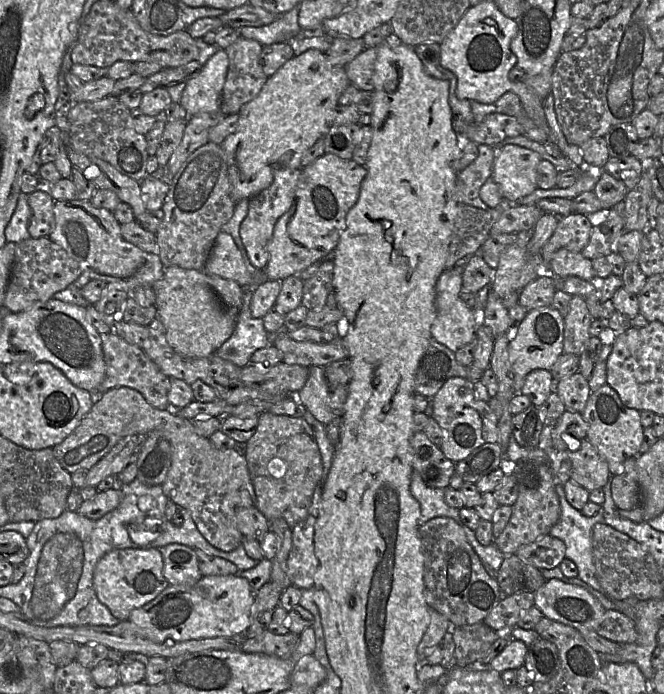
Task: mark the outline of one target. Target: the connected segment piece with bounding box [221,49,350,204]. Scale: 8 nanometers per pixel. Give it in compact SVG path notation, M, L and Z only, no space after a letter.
M316 49L295 55L267 79L259 94L241 108L236 131L221 144L231 184L231 197L235 204L242 199L249 200L268 188L273 182L275 171L303 168L303 154L319 138L326 136L331 127L332 112L349 84L345 68L332 65L327 55Z

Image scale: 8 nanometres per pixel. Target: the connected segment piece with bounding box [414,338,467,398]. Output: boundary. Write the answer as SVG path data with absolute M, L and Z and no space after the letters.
M432 338L417 369L414 393L432 398L452 377L466 378L467 366L461 365L453 351Z

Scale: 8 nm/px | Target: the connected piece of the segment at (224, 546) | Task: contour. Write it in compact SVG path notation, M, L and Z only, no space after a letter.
M112 388L104 394L95 394L91 410L82 418L80 424L60 444L52 447L60 465L70 474L77 470L91 469L122 438L132 435L148 435L154 430L161 431L172 445L172 460L165 481L161 484L163 493L174 503L187 509L204 539L222 551L232 551L240 544L244 535L237 528L236 513L239 508L255 506L255 493L250 478L245 455L234 448L216 448L209 438L199 435L192 420L178 416L176 408L169 403L166 410L151 406L142 394L132 388Z

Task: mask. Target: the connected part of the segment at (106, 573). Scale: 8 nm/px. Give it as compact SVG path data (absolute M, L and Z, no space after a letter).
M158 548L113 549L103 555L93 572L93 586L101 603L119 621L128 620L130 612L153 600L169 584L163 574L164 562Z

